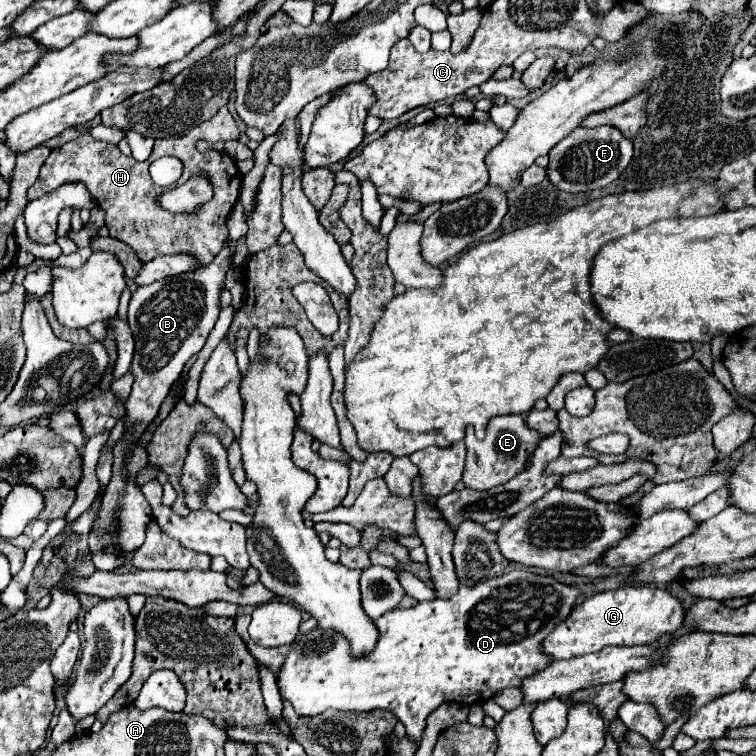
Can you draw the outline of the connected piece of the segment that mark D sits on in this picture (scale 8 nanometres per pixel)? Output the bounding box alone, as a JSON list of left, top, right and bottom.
[278,570,580,746]

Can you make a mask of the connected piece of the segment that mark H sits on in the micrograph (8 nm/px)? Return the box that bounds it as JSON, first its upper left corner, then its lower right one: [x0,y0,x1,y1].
[28,106,242,266]

